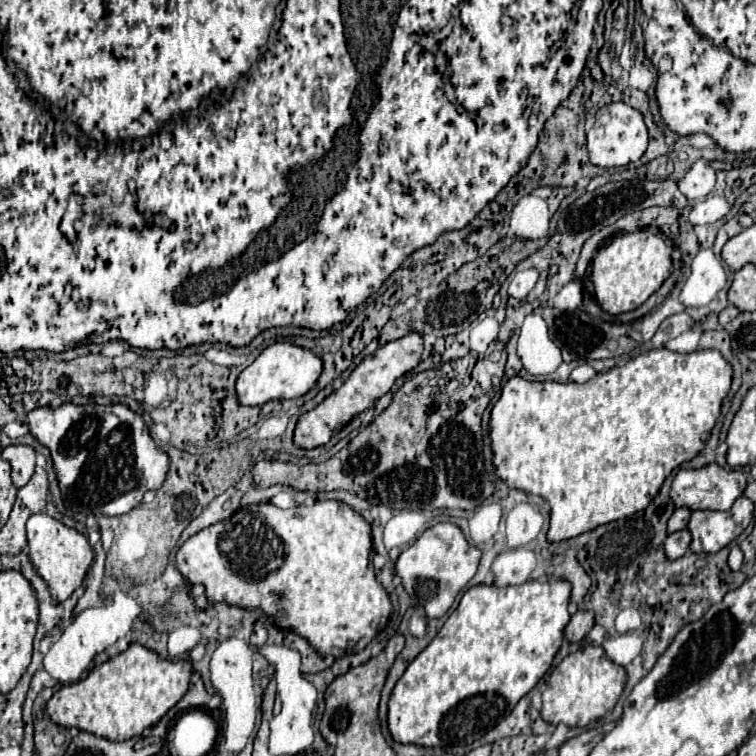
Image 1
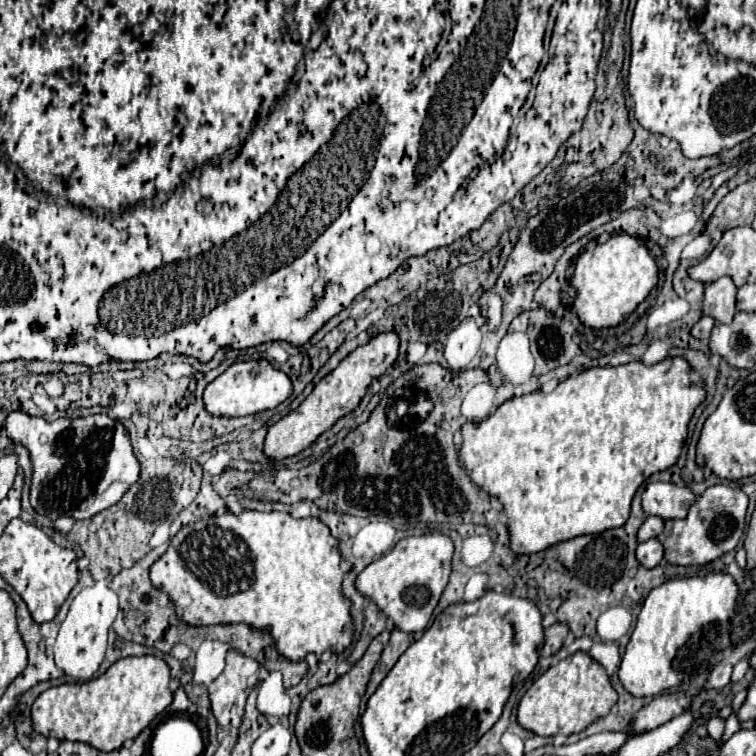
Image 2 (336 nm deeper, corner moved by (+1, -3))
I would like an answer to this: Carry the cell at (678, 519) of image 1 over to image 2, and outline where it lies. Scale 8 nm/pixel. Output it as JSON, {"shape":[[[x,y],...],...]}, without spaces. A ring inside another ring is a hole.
{"shape":[[[647,516],[647,520],[641,524],[639,528],[639,542],[645,542],[645,540],[651,540],[651,538],[657,538],[661,532],[663,532],[663,524],[665,520],[661,520],[659,516]]]}

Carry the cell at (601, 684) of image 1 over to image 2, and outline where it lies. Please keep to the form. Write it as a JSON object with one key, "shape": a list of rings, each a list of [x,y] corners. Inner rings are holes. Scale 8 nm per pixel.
{"shape":[[[575,652],[573,656],[551,666],[543,676],[533,682],[533,686],[519,702],[517,722],[539,736],[555,736],[559,732],[569,736],[573,732],[585,730],[597,718],[607,716],[615,702],[617,692],[611,686],[605,668],[595,662],[587,652]]]}

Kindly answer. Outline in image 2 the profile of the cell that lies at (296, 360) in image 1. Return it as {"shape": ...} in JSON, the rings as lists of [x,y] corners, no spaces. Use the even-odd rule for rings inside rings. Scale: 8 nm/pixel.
{"shape":[[[235,362],[219,378],[215,378],[203,392],[205,408],[215,416],[229,416],[229,418],[249,416],[249,414],[257,414],[257,412],[275,408],[293,394],[293,382],[285,372],[273,368],[267,362],[267,366],[261,364],[261,374],[253,378],[251,368],[255,364],[261,364],[261,362]]]}

